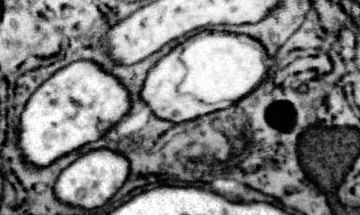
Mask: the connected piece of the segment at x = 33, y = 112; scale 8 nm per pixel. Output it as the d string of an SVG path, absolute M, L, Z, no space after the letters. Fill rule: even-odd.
M81 60L81 62L73 62L65 68L61 68L57 74L53 74L47 82L43 82L35 94L29 98L23 114L21 114L21 136L19 136L19 146L25 154L25 158L29 158L29 162L33 162L35 166L49 166L49 162L53 162L55 158L61 158L77 148L81 148L87 142L95 142L99 140L105 132L109 132L125 114L129 114L131 110L131 94L125 88L125 84L115 78L113 74L105 72L99 64L95 64L93 60Z

